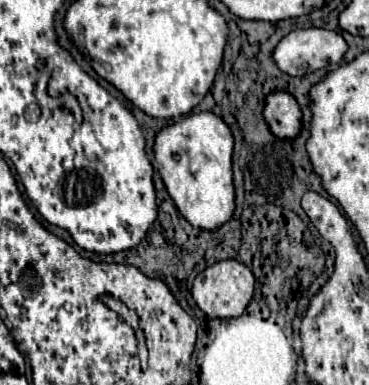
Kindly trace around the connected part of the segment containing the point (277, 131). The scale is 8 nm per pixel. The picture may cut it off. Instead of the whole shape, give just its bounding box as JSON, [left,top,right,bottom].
[265,92,301,138]

